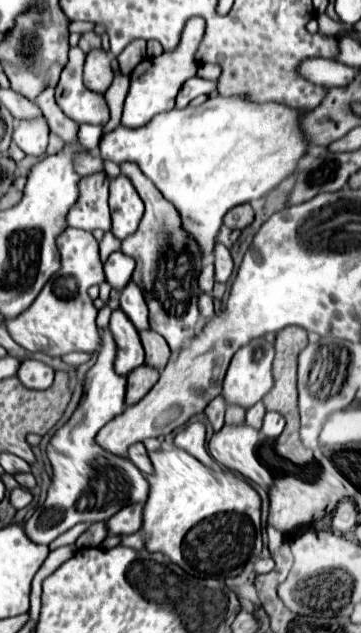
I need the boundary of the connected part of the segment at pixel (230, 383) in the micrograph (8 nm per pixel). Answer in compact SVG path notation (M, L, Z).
M255 338L251 344L239 348L223 382L223 398L227 404L249 408L271 390L273 356L275 348L265 338Z

